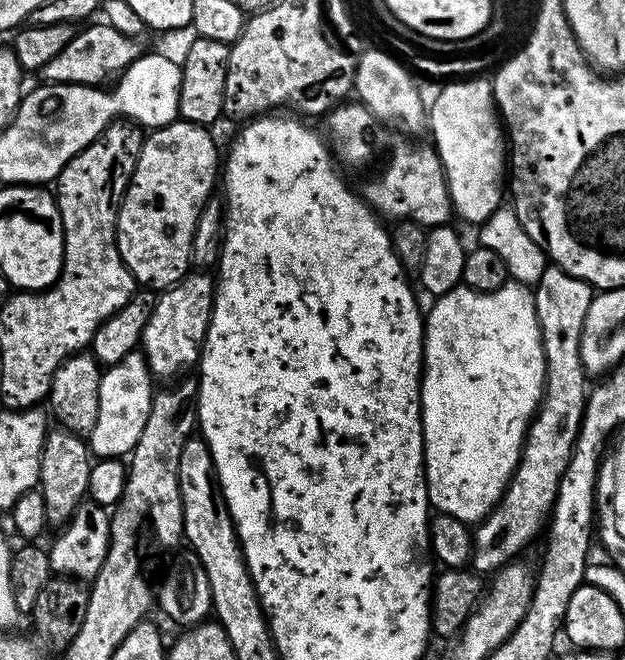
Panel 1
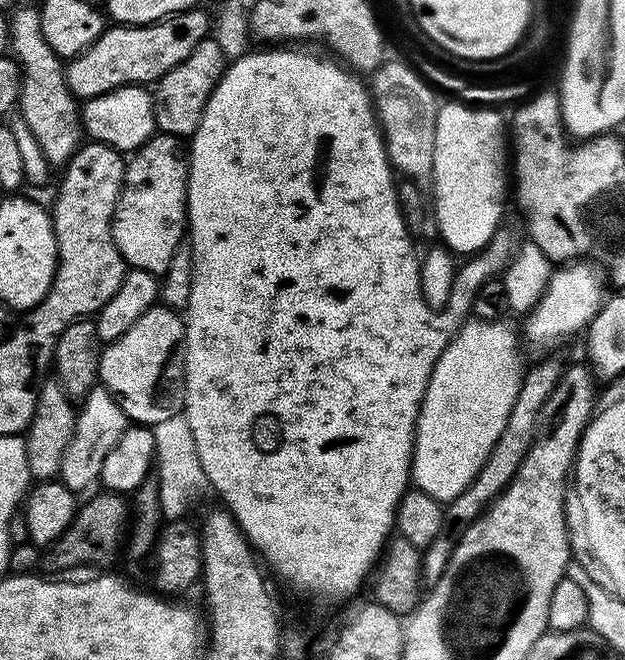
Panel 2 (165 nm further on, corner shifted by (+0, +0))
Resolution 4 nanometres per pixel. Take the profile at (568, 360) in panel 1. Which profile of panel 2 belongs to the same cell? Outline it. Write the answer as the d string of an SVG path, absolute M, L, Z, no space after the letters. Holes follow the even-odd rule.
M540 358L540 361L532 369L529 367L525 371L524 381L521 382L518 390L518 398L514 402L514 410L510 410L510 418L506 418L506 426L502 430L501 436L498 437L498 442L494 442L494 450L490 450L490 458L486 458L482 470L478 470L474 482L470 482L470 486L466 486L466 490L462 490L462 494L458 494L458 498L454 498L447 505L441 532L430 542L428 548L423 549L422 576L425 581L436 581L442 574L442 570L446 570L446 562L450 558L457 540L460 539L460 535L464 533L464 529L484 513L484 509L512 481L518 466L522 466L522 458L526 458L532 440L536 437L536 426L540 422L542 406L546 402L546 398L550 398L554 386L560 380L562 371L562 364L559 364L558 361L544 359L548 358Z

